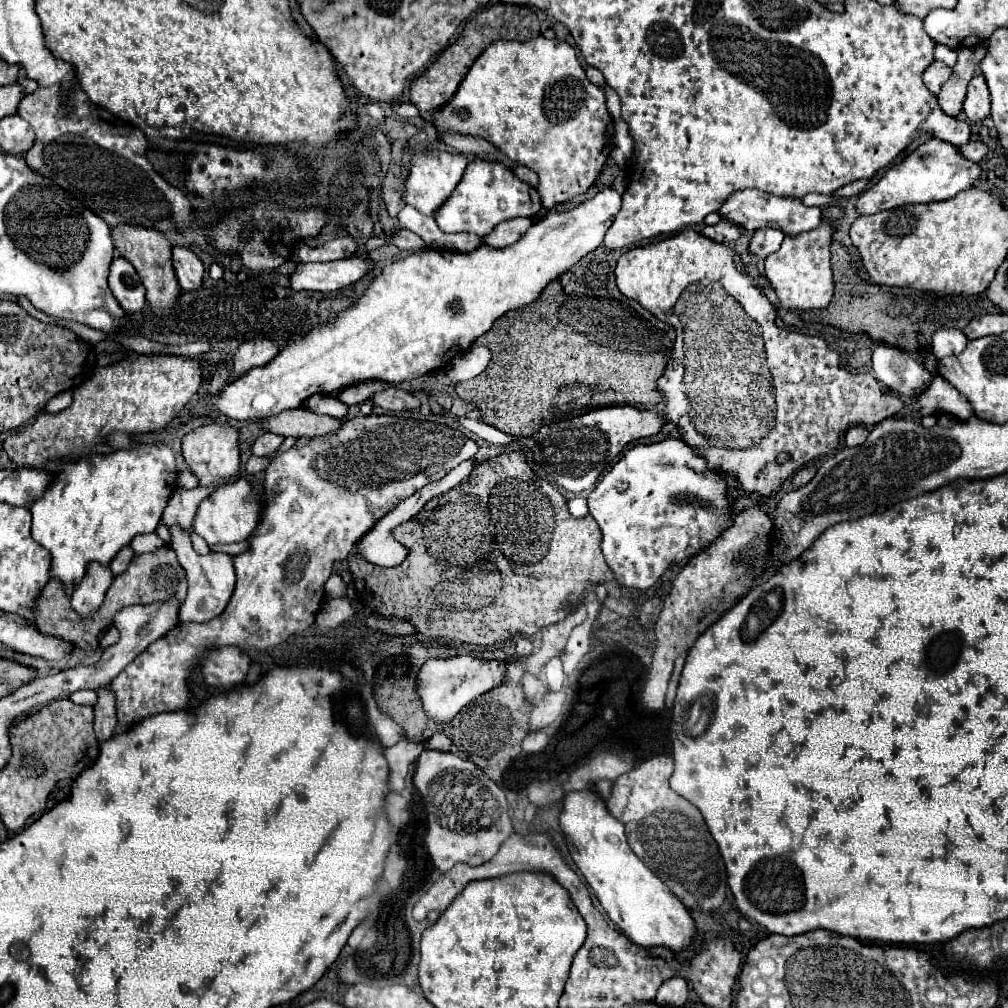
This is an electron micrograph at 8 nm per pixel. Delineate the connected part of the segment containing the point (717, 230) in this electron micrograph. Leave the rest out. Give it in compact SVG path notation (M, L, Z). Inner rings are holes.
M721 219L717 225L713 225L713 227L705 227L701 233L703 233L705 237L717 241L717 243L731 245L731 243L735 243L735 241L739 239L741 229L739 229L735 223L729 223L727 219Z

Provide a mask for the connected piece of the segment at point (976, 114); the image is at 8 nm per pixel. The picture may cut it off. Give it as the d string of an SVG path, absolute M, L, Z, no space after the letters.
M975 75L969 83L967 89L967 97L965 97L965 113L969 117L971 123L981 121L989 115L991 109L991 95L989 95L989 87L983 75Z

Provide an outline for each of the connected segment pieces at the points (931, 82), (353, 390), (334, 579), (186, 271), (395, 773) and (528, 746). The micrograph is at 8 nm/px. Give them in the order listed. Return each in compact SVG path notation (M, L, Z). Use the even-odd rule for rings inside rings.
M933 61L933 63L923 71L923 83L925 83L925 87L927 87L933 95L937 95L939 89L941 89L941 85L949 79L949 75L951 75L951 69L949 69L947 65L943 65L941 61Z
M365 381L365 383L357 383L357 385L351 385L347 387L339 399L345 403L345 405L361 405L365 401L371 401L371 397L383 389L389 389L393 387L393 383L385 383L385 381Z
M332 574L326 581L325 593L330 599L343 598L346 594L348 584L346 584L340 575Z
M173 247L173 267L181 289L197 291L203 287L203 263L185 247Z
M403 739L397 745L383 749L383 755L389 763L389 791L401 791L403 789L403 781L405 775L409 771L409 765L419 757L419 753L423 751L423 747L415 741Z
M533 731L523 739L521 747L523 747L523 751L541 751L545 747L545 741L549 741L549 739L545 737L543 731Z

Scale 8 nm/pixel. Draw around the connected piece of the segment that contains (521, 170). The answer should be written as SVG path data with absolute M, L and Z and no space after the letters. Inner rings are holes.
M517 165L517 167L515 167L515 175L517 175L521 181L525 181L525 183L529 183L529 185L533 185L533 187L539 185L539 181L537 181L537 173L531 171L531 169L527 169L527 167Z

